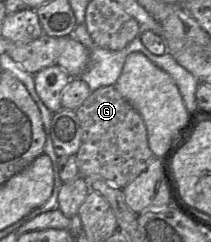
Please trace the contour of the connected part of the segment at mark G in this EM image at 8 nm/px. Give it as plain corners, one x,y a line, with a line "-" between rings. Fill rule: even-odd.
114,85
92,91
75,113
81,127
81,144
75,156
79,174
88,183
105,179
123,189
152,162
155,155
148,144
144,120

